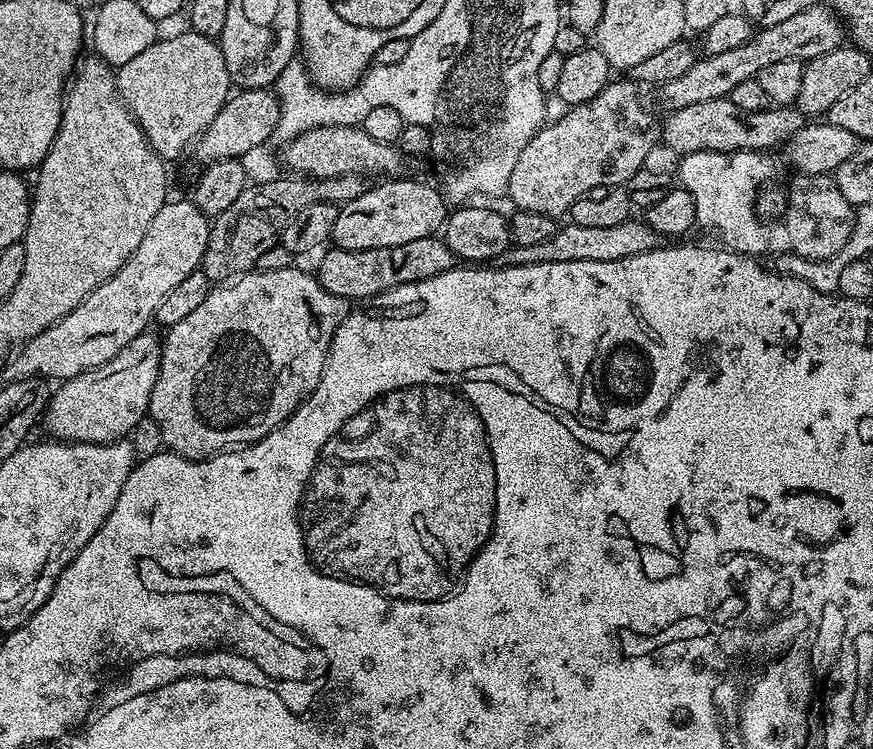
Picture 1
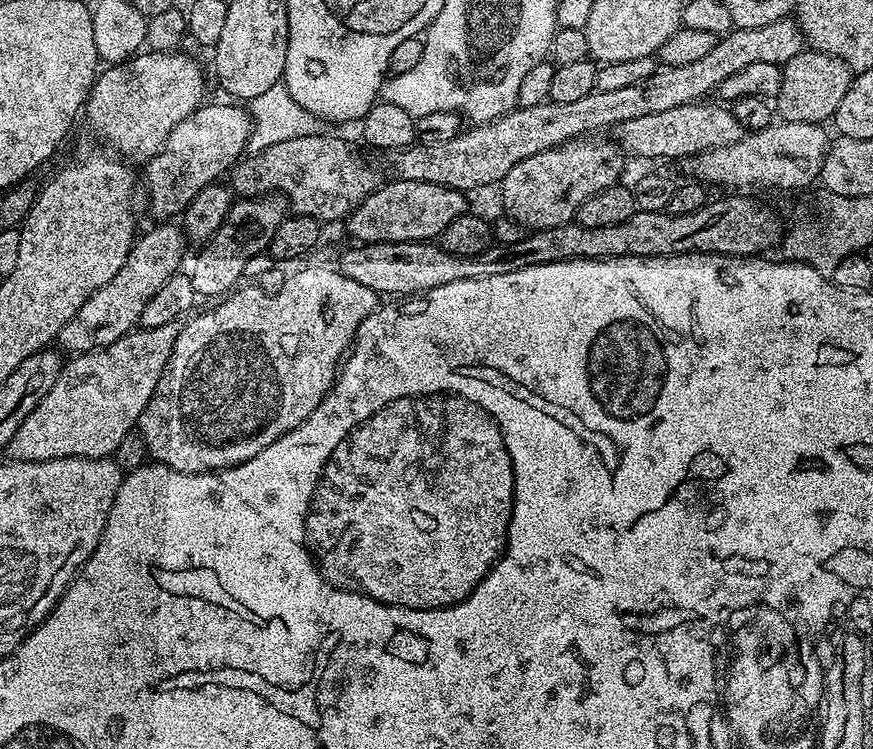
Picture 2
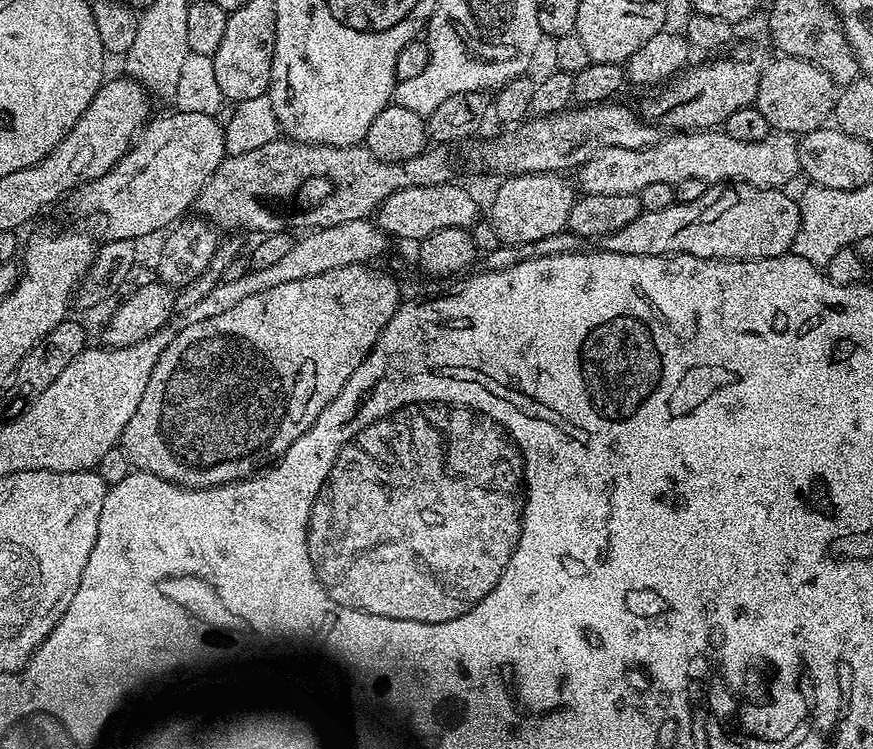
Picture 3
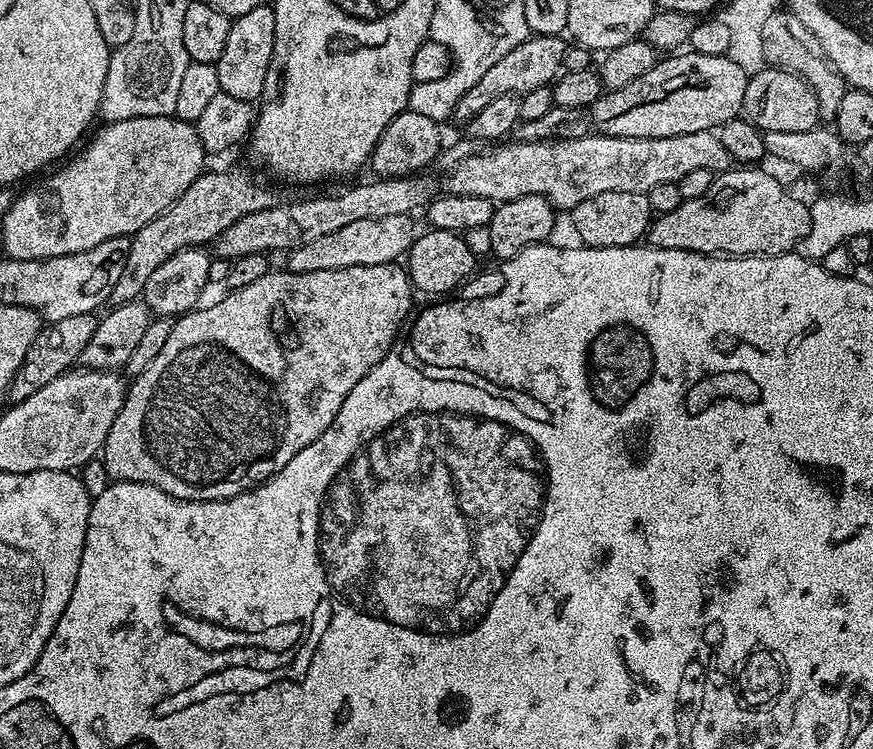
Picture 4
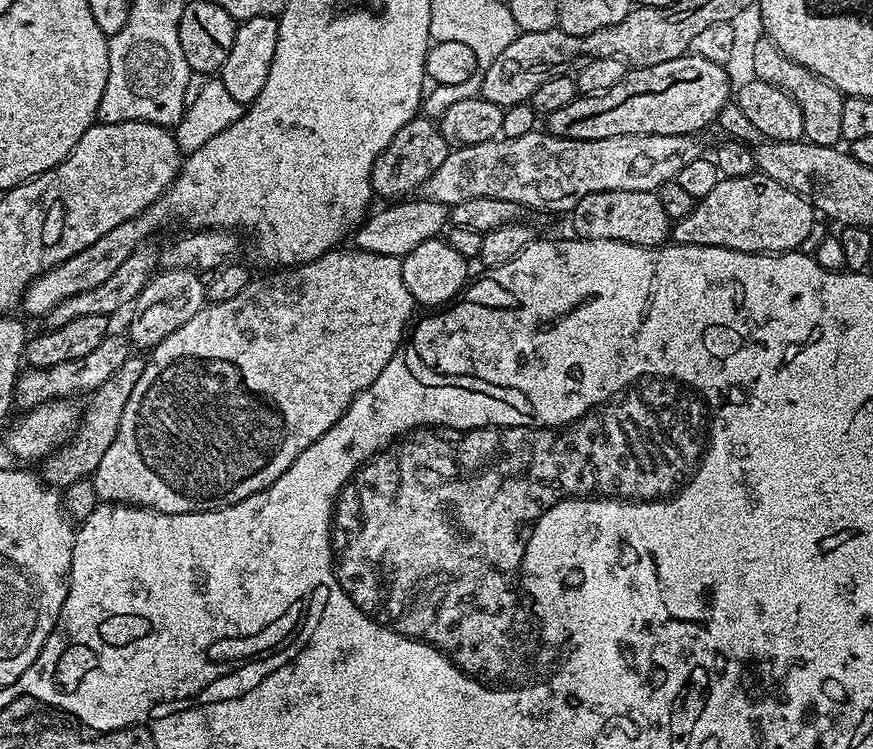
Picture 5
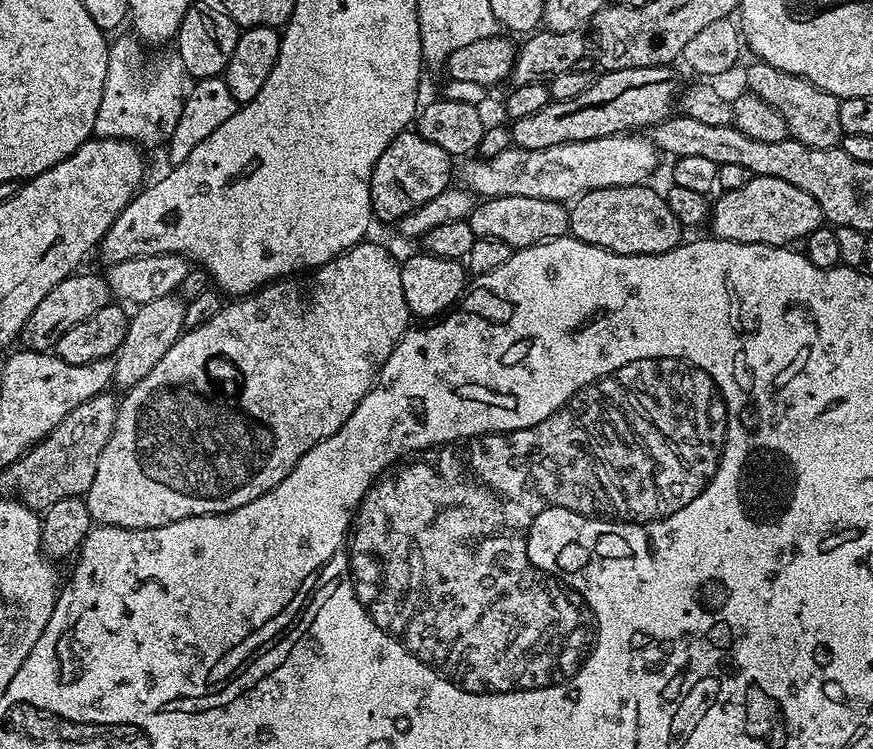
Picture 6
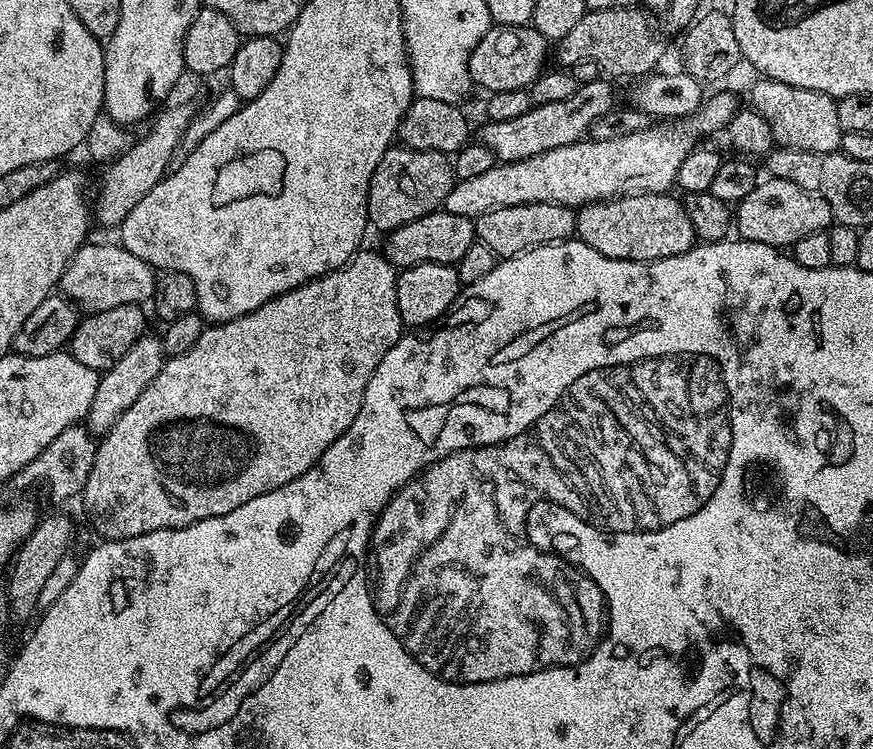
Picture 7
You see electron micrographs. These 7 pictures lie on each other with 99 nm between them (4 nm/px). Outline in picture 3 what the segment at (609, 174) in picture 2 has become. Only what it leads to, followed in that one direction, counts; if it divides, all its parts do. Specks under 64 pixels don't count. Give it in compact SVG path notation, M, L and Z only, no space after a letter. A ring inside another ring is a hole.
M521 172L518 176L509 176L499 181L500 189L492 200L490 223L502 237L503 243L529 244L538 242L538 238L550 238L550 234L567 229L578 192L564 178L558 172Z

